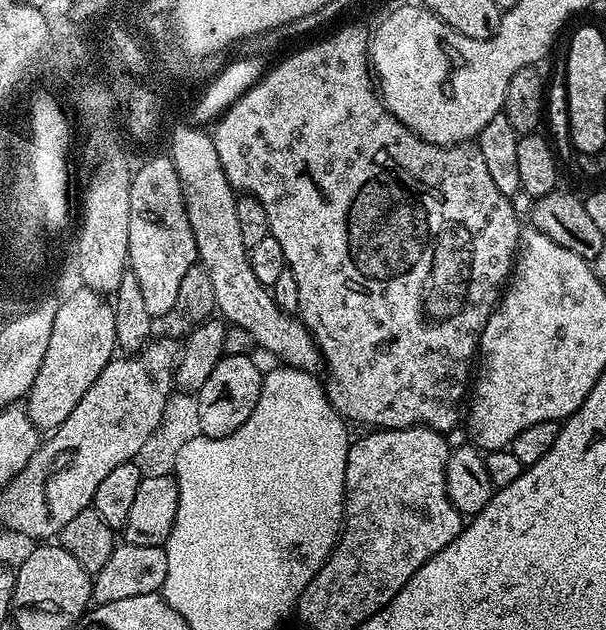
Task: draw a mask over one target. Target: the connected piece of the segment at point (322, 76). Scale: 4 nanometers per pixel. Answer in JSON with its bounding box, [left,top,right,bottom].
[211,25,523,435]

